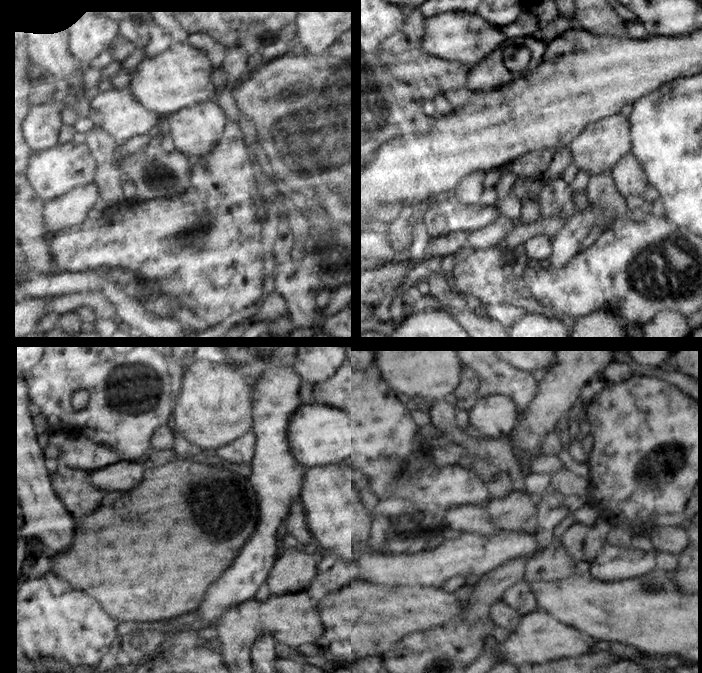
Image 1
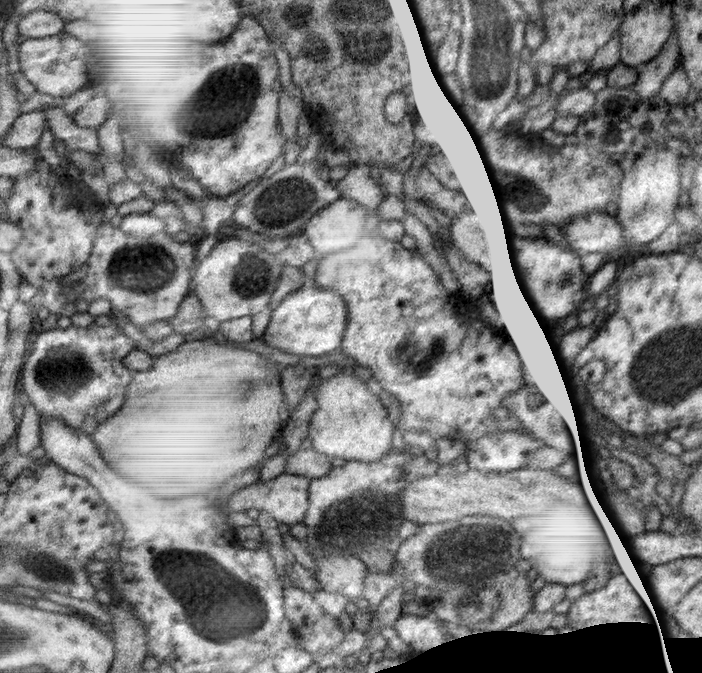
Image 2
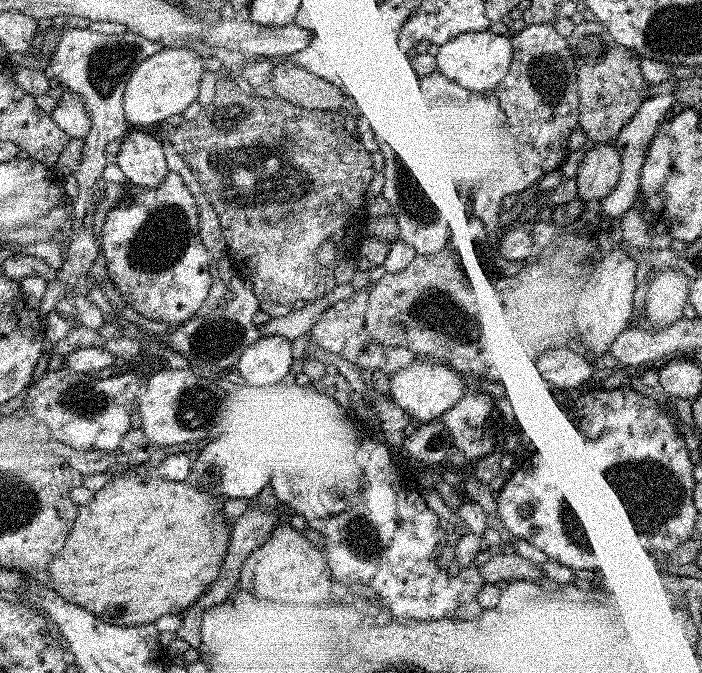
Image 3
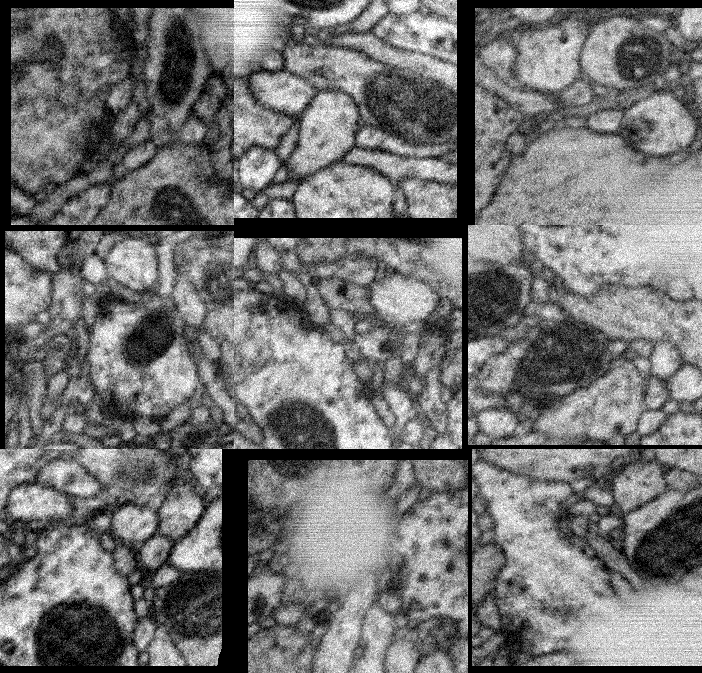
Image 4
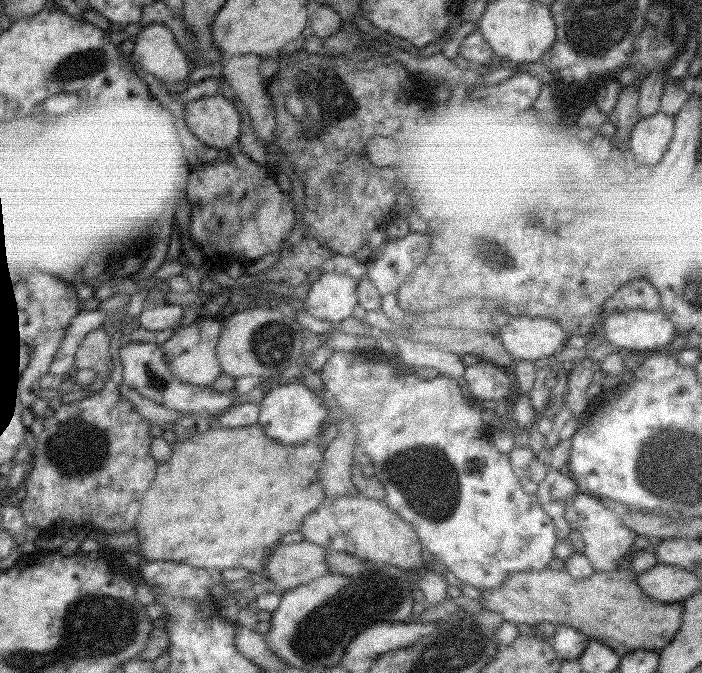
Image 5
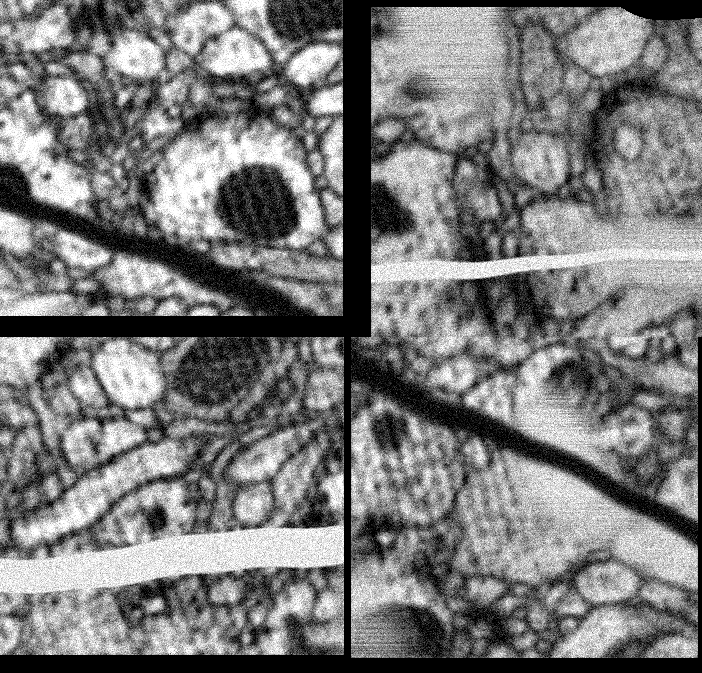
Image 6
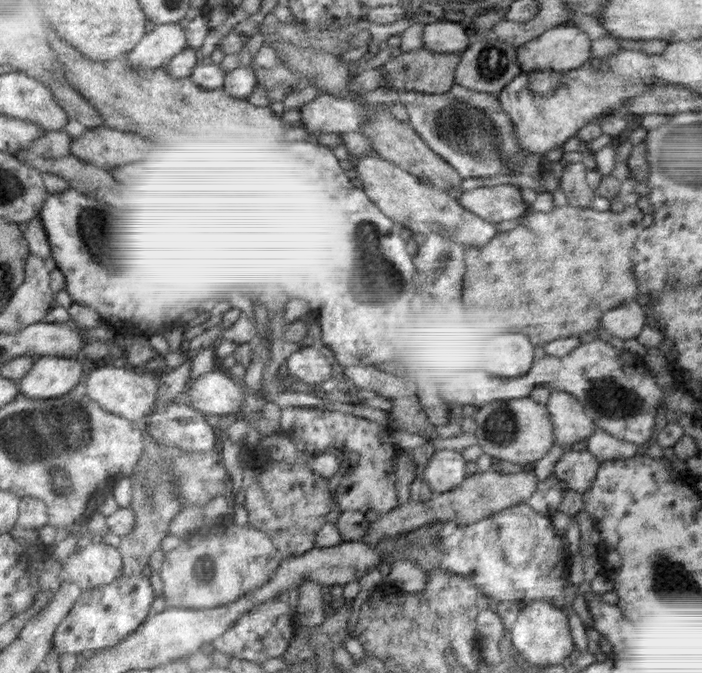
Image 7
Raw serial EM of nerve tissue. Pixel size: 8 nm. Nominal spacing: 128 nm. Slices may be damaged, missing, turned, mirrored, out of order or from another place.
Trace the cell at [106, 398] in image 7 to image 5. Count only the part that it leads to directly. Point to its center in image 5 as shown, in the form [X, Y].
[630, 331]

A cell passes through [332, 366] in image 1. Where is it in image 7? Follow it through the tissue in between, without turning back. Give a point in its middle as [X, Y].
[446, 469]

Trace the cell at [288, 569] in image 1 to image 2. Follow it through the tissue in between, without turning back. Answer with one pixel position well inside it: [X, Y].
[309, 463]

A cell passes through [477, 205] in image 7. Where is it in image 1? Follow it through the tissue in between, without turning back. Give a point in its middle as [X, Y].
[292, 619]

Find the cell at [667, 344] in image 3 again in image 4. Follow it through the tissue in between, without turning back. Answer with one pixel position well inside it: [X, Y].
[69, 477]

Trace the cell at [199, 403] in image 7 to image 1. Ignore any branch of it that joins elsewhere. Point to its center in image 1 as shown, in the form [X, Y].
[417, 360]

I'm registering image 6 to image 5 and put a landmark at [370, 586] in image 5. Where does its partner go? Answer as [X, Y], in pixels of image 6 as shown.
[674, 608]

